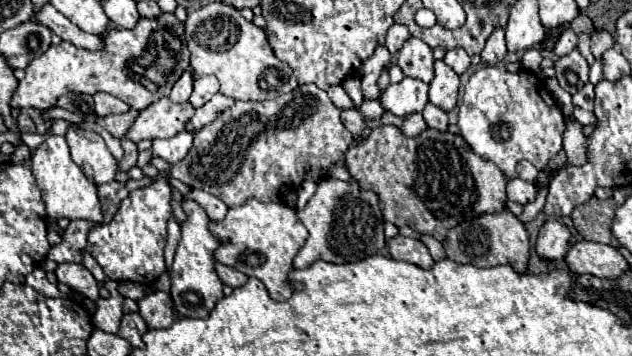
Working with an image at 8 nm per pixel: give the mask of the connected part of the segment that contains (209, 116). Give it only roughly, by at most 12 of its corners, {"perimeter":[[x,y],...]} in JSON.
{"perimeter":[[216,94],[196,110],[188,130],[196,132],[232,108],[236,100]]}

